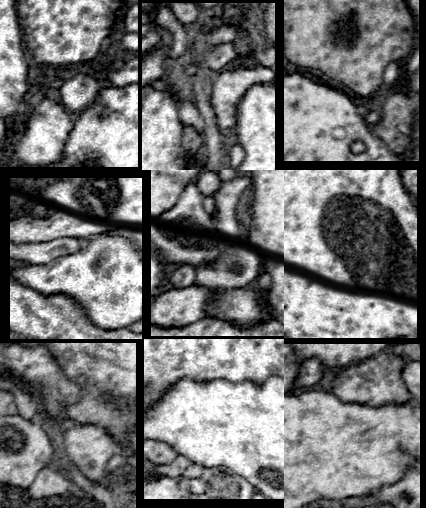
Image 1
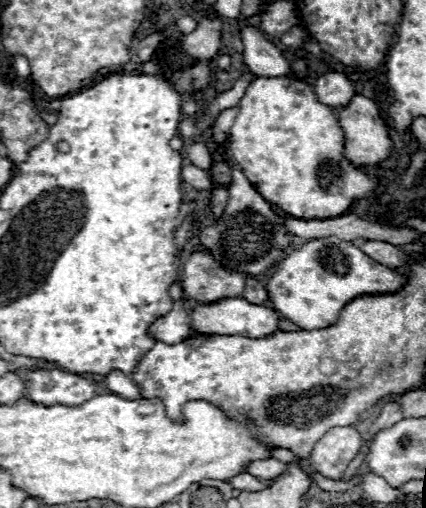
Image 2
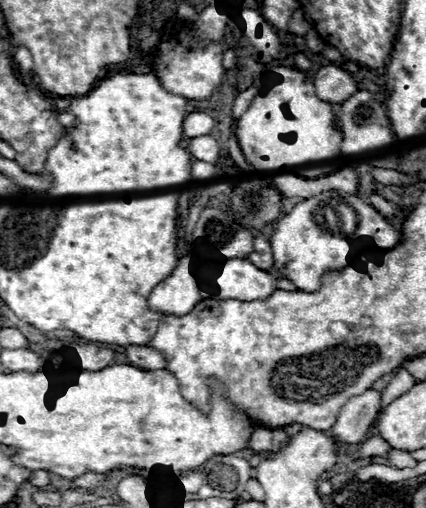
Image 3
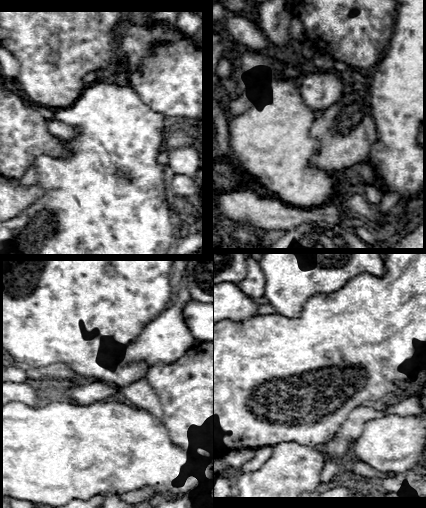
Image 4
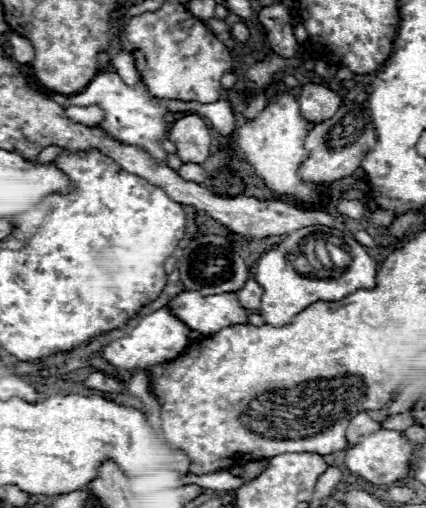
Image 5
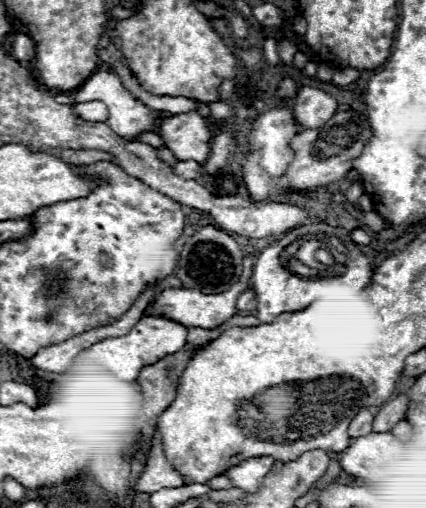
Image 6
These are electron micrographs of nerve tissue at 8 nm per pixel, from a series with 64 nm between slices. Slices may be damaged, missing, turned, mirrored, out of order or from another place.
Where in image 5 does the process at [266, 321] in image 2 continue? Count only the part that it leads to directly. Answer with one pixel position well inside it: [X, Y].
[204, 315]

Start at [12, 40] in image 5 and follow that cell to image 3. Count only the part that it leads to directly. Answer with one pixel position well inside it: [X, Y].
[25, 59]

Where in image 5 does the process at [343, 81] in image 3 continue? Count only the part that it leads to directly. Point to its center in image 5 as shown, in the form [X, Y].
[317, 104]

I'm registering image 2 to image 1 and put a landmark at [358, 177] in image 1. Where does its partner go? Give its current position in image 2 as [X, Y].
[55, 171]

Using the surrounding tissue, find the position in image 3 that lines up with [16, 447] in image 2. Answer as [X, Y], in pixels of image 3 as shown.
[31, 421]

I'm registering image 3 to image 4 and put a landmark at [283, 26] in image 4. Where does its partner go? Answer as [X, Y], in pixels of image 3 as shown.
[288, 19]

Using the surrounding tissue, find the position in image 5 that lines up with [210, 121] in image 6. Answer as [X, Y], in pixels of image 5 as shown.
[210, 121]

